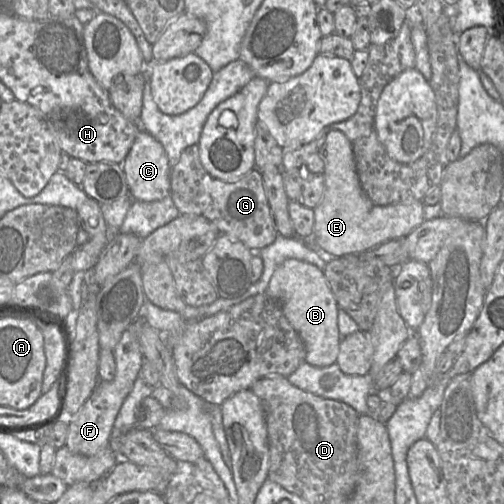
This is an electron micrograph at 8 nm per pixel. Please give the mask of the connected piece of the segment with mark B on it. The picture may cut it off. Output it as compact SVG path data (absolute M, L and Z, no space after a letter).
M286 259L276 268L265 293L280 303L283 314L301 337L307 363L316 367L328 367L336 363L341 342L339 307L323 271L308 262Z

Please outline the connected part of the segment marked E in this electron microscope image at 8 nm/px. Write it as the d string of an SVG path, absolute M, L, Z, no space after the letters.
M331 130L324 144L325 189L320 203L314 210L314 240L330 257L360 254L390 240L404 239L425 221L423 201L399 203L388 206L374 204L363 191L354 158L353 143L339 130Z

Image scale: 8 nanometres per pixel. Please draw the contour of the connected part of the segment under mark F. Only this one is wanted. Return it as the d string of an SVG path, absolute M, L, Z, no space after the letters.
M134 322L124 331L115 346L113 355L116 363L115 376L111 381L99 381L89 398L73 417L69 417L65 446L69 451L93 456L109 447L110 437L117 414L130 393L144 362L140 344L134 333Z

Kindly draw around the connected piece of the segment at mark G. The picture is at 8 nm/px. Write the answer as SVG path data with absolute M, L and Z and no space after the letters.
M198 144L187 147L172 168L170 195L180 214L205 217L217 226L220 234L242 242L252 253L258 253L277 238L260 170L254 168L233 181L216 179L203 167Z

